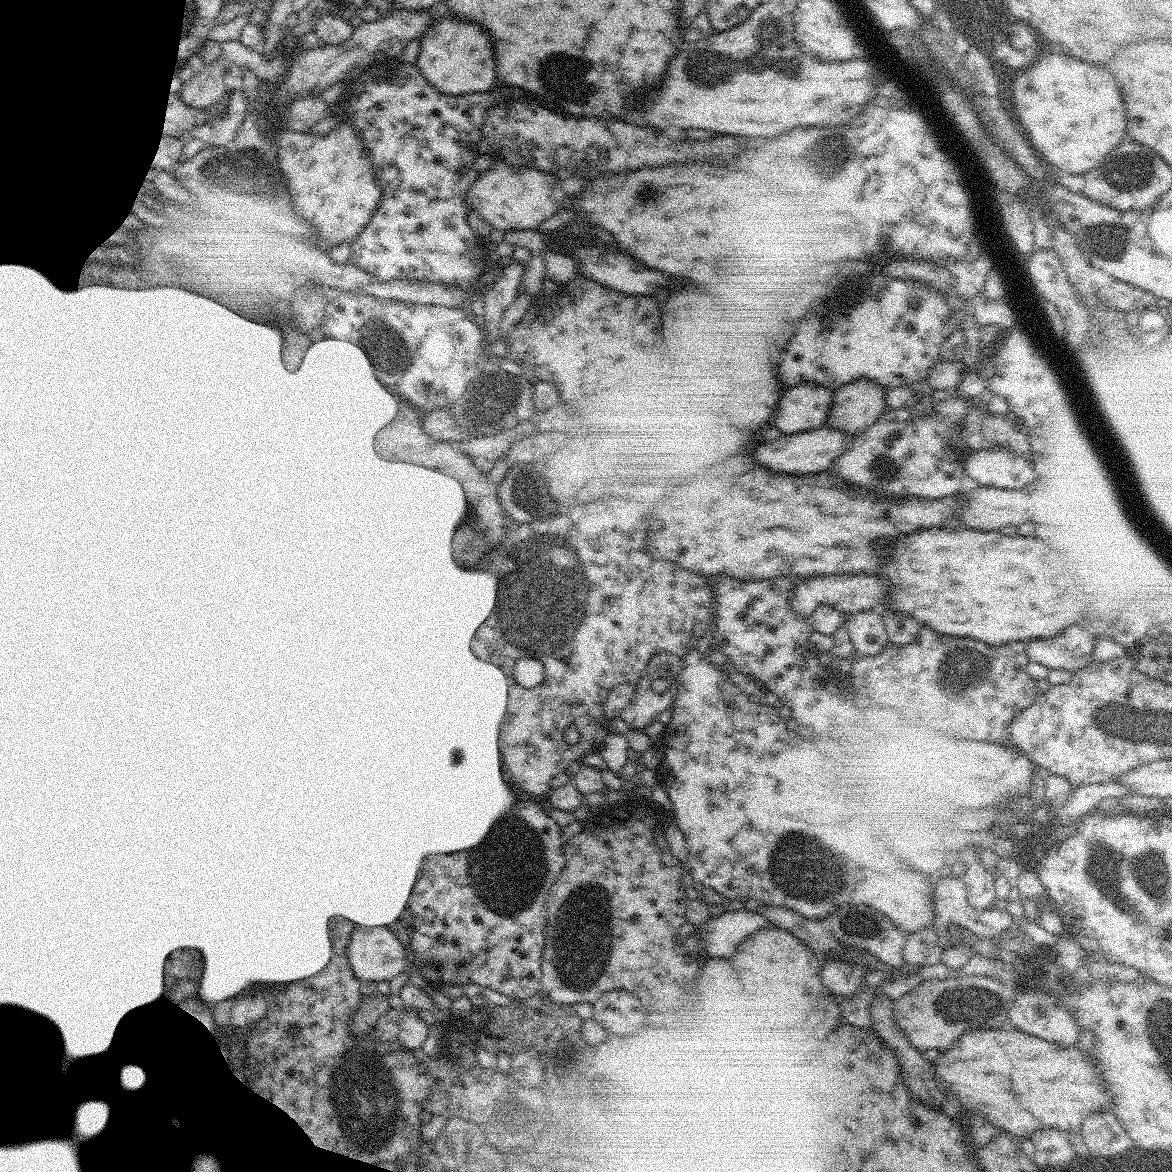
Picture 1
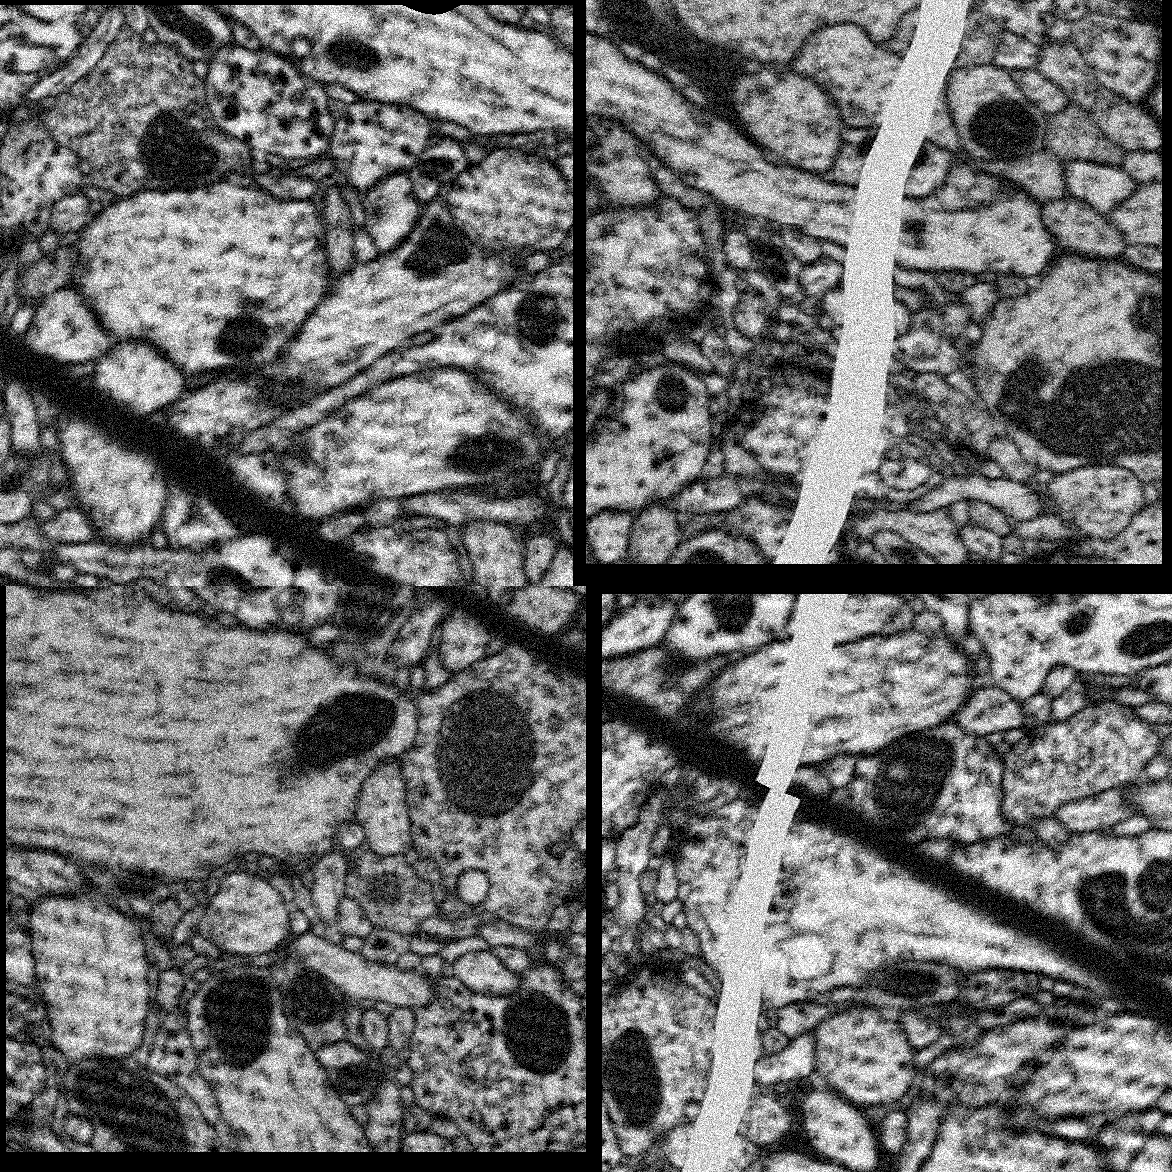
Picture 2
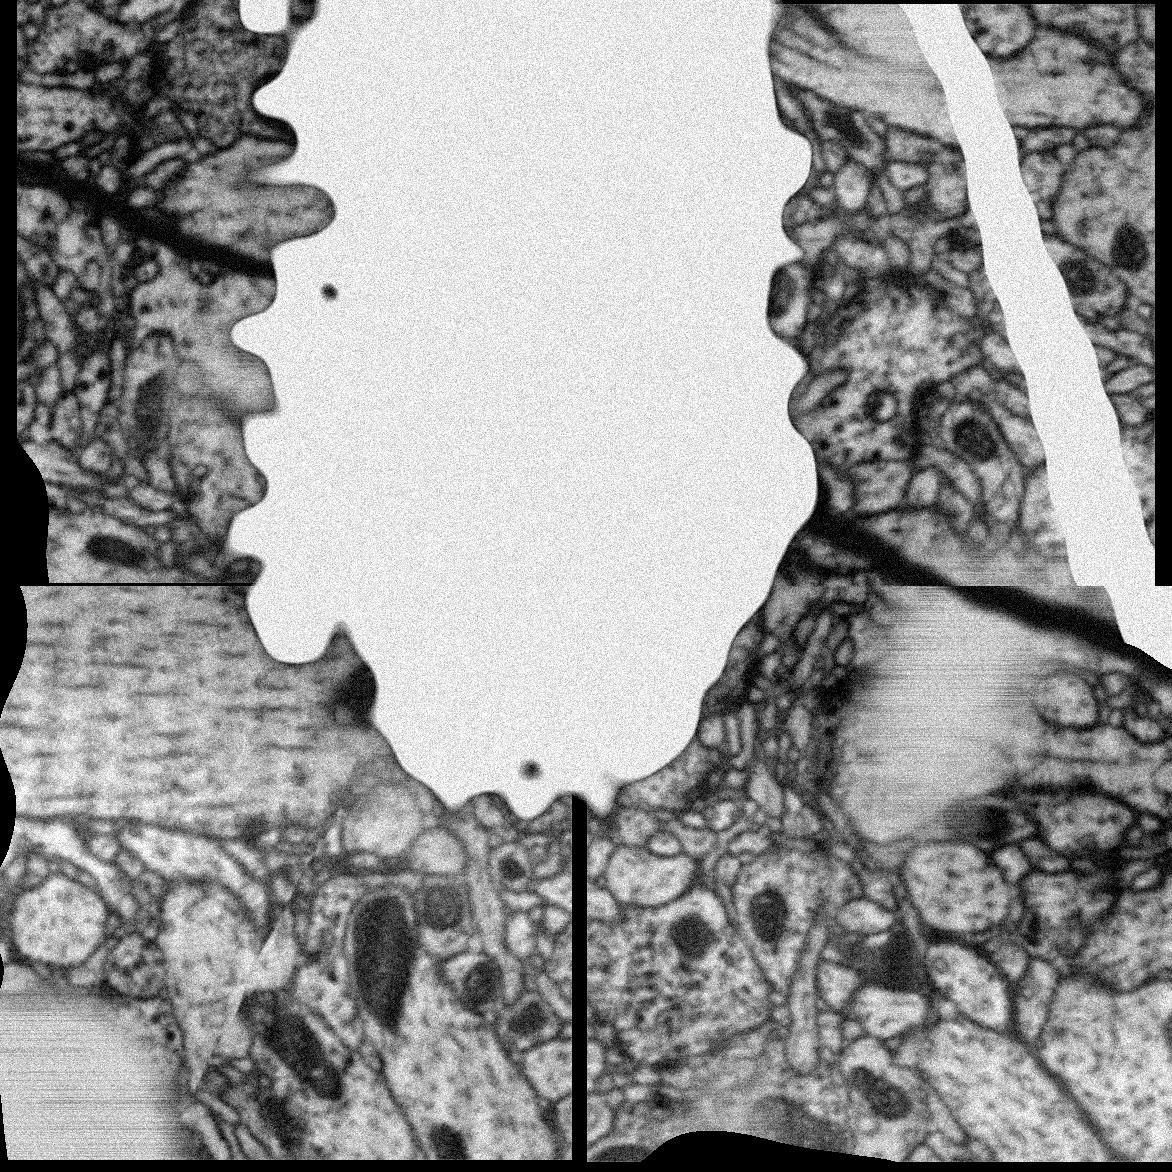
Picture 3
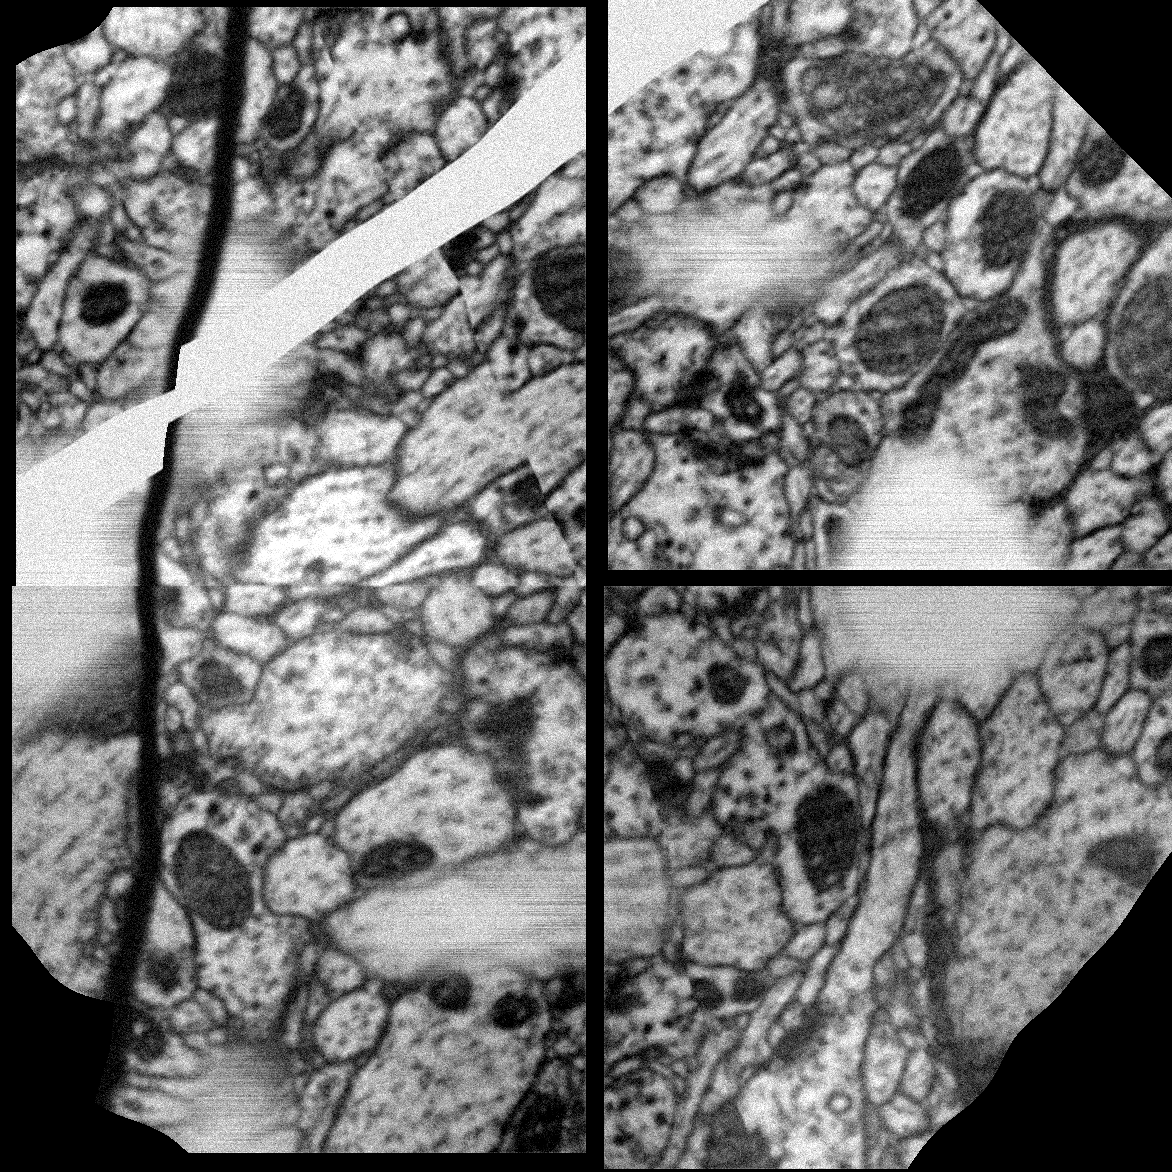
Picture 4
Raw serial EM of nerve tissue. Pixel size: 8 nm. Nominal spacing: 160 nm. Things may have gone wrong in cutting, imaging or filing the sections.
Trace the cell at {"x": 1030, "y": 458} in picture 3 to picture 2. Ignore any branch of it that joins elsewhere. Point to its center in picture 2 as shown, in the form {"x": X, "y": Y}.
{"x": 932, "y": 530}

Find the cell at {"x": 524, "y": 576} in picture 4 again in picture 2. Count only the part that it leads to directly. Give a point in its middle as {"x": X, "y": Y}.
{"x": 609, "y": 535}

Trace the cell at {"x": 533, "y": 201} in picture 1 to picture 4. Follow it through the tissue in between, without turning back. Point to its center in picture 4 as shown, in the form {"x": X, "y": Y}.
{"x": 310, "y": 874}

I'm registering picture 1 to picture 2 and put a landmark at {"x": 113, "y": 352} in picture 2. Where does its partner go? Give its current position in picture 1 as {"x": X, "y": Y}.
{"x": 429, "y": 40}

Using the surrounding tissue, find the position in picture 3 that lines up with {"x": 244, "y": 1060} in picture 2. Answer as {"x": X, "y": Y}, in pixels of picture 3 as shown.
{"x": 381, "y": 964}

